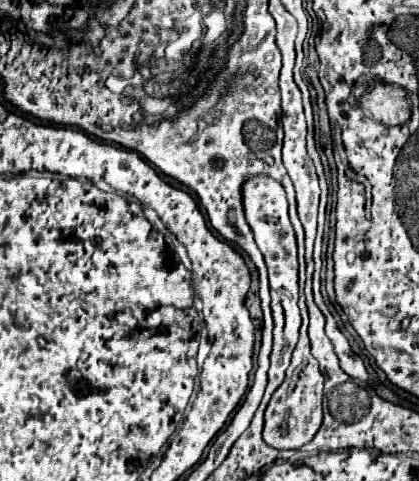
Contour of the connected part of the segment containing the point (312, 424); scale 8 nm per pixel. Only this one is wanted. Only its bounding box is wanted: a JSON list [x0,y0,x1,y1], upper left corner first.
[263,338,323,448]

